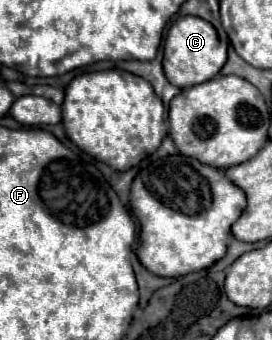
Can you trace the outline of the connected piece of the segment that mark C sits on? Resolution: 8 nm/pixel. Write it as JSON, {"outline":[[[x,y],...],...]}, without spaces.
{"outline":[[[181,16],[167,30],[162,66],[167,80],[173,86],[189,88],[189,86],[197,86],[199,82],[207,82],[213,76],[217,76],[227,61],[227,52],[228,43],[219,39],[213,24],[209,24],[207,20],[199,16]]]}

